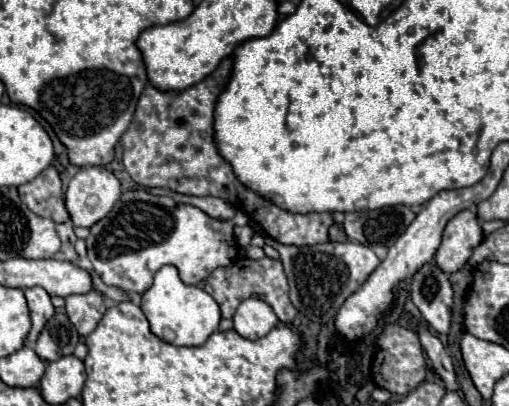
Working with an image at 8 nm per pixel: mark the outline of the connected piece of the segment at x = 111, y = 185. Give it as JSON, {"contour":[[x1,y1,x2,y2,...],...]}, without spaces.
{"contour":[[85,167,69,181,65,205,73,225,93,227,113,209,119,197,121,183,107,167]]}

